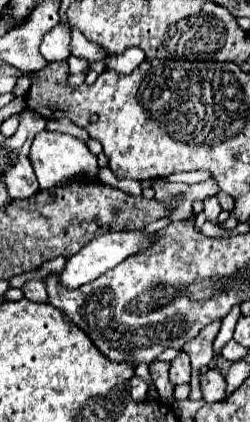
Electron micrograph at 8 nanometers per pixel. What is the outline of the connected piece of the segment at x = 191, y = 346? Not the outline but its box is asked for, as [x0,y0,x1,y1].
[184,321,220,401]

